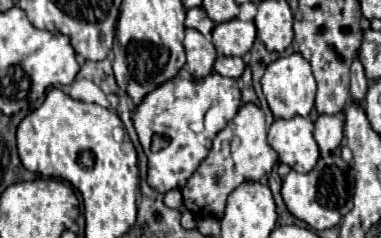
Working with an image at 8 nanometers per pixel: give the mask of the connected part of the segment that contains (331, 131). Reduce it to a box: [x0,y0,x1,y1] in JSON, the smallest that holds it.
[314,115,344,153]

